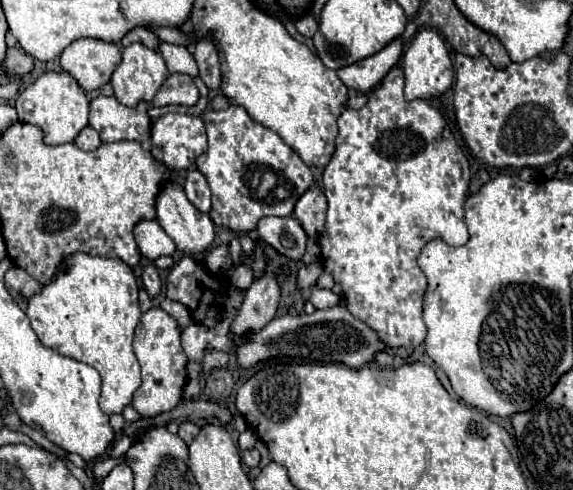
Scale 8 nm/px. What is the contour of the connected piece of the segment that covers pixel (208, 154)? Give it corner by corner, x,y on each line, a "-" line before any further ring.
231,105
225,111
207,111
203,113
203,123
207,127
208,149
203,155
199,155
195,163
197,163
197,169
207,177
211,187
213,205
211,205
209,217
217,225
227,227
233,233
255,229
257,221
267,215
289,217
295,209
295,203
299,201
299,195
303,195
313,183
313,173
301,161
301,157
289,145
285,145
277,133
253,121
245,111
245,107

